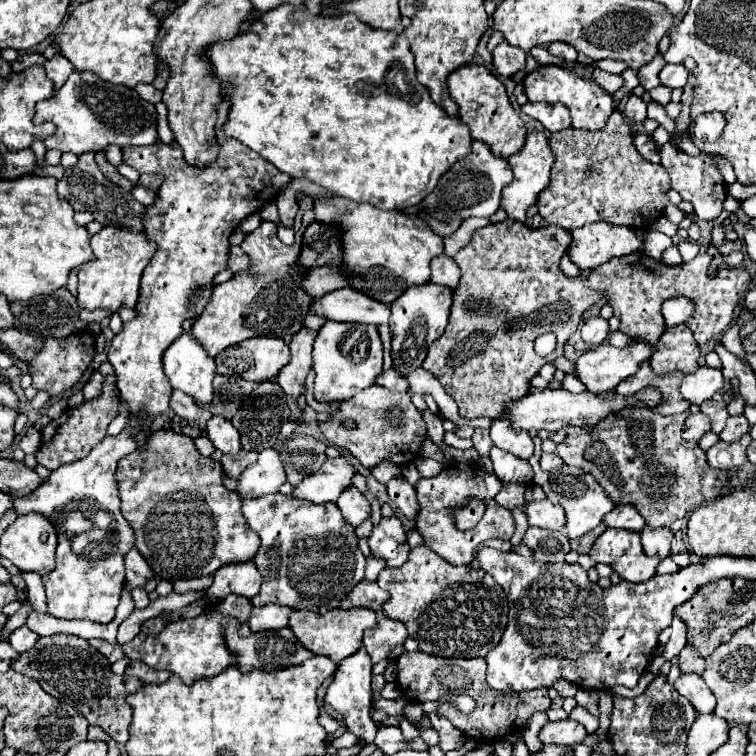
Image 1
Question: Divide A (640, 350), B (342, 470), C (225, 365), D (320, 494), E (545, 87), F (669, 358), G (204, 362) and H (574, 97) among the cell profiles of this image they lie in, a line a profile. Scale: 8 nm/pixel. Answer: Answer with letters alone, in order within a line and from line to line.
A
B D
C
E H
F
G

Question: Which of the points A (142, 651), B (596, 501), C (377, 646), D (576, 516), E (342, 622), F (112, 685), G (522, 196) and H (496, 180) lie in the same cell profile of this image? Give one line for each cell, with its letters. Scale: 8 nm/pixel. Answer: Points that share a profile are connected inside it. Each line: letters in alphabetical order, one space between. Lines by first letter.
A
B D
C
E
F
G
H

